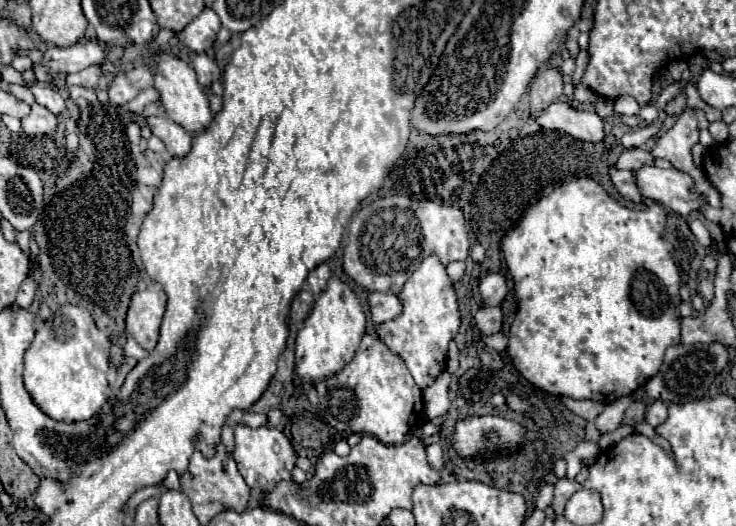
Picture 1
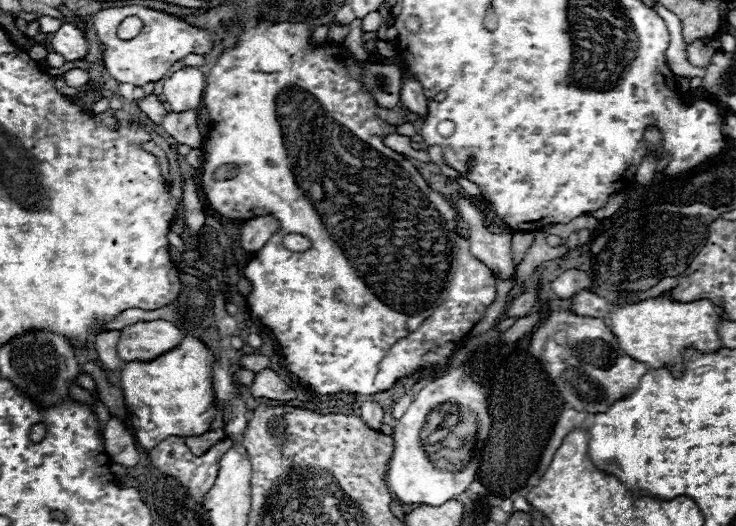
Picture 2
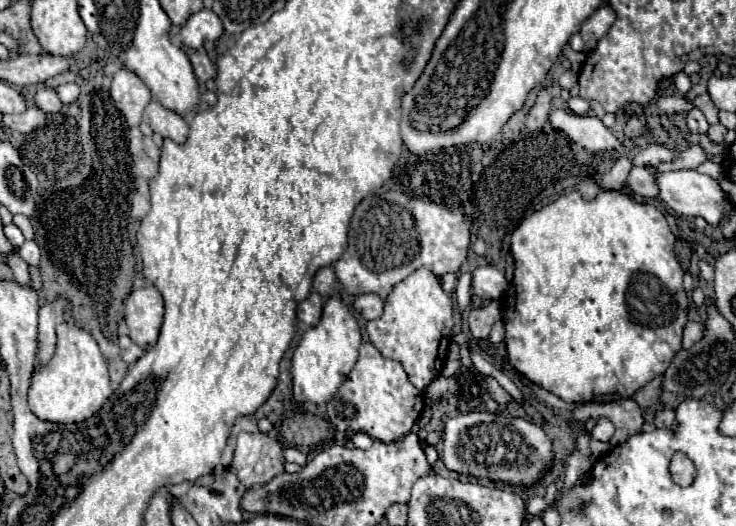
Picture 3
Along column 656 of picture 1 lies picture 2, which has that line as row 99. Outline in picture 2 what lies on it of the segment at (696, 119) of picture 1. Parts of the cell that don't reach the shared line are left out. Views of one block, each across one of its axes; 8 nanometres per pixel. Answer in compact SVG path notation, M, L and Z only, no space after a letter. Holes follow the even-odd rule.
M148 94L144 98L140 98L140 110L154 122L154 124L160 124L164 120L164 114L166 114L166 108L164 104L158 100L156 94Z

